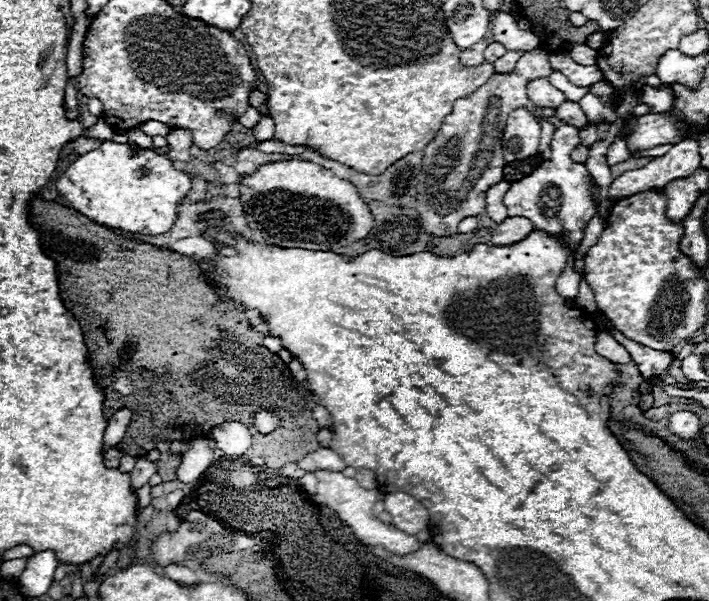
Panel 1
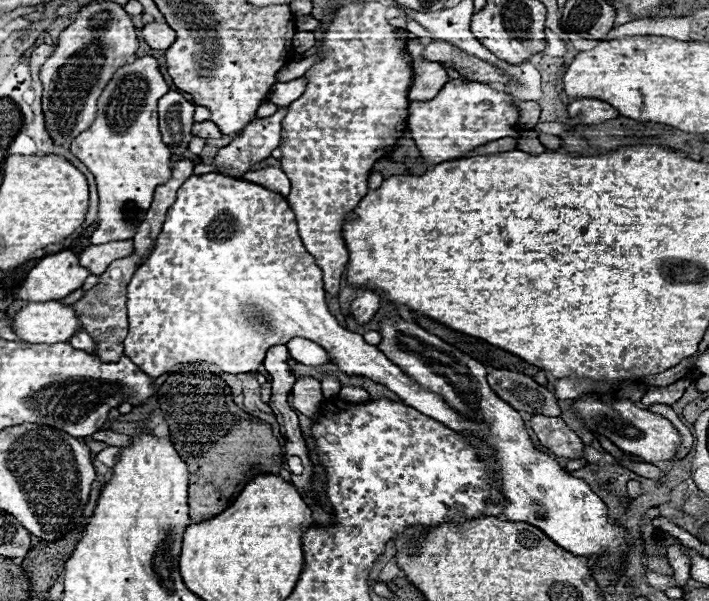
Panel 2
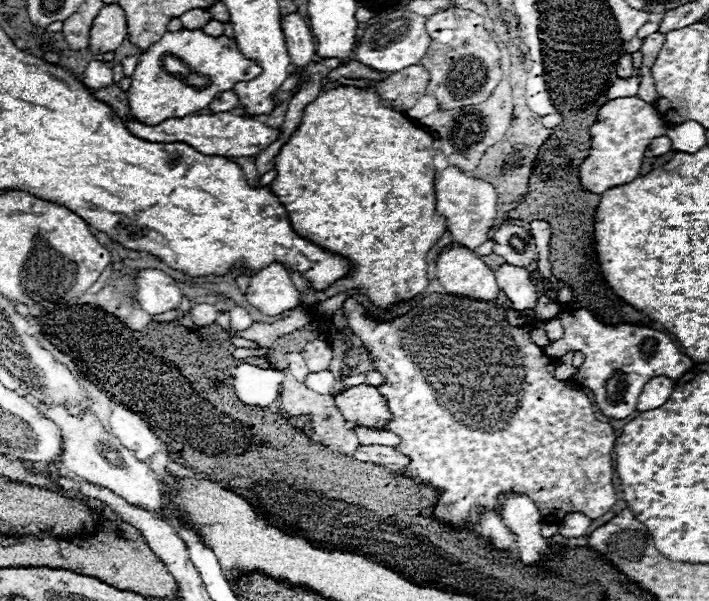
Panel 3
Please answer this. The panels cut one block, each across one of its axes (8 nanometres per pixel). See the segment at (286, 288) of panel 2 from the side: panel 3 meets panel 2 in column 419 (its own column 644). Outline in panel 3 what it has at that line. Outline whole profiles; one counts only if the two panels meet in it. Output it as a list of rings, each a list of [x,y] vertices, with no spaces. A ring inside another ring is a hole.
[[[656,376],[656,378],[650,378],[646,384],[644,384],[644,390],[640,392],[640,398],[638,398],[638,410],[640,412],[646,412],[646,410],[654,410],[658,406],[662,406],[670,394],[674,390],[674,382],[664,378],[664,376]]]

